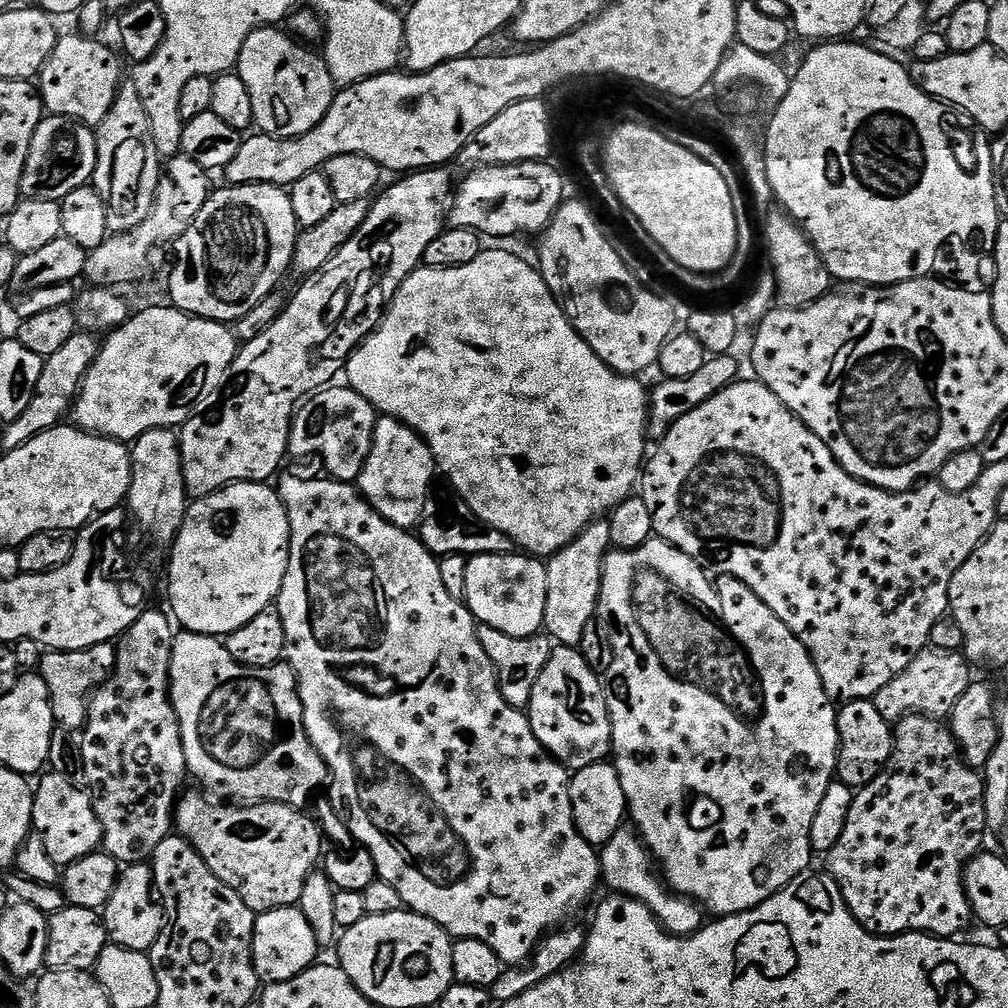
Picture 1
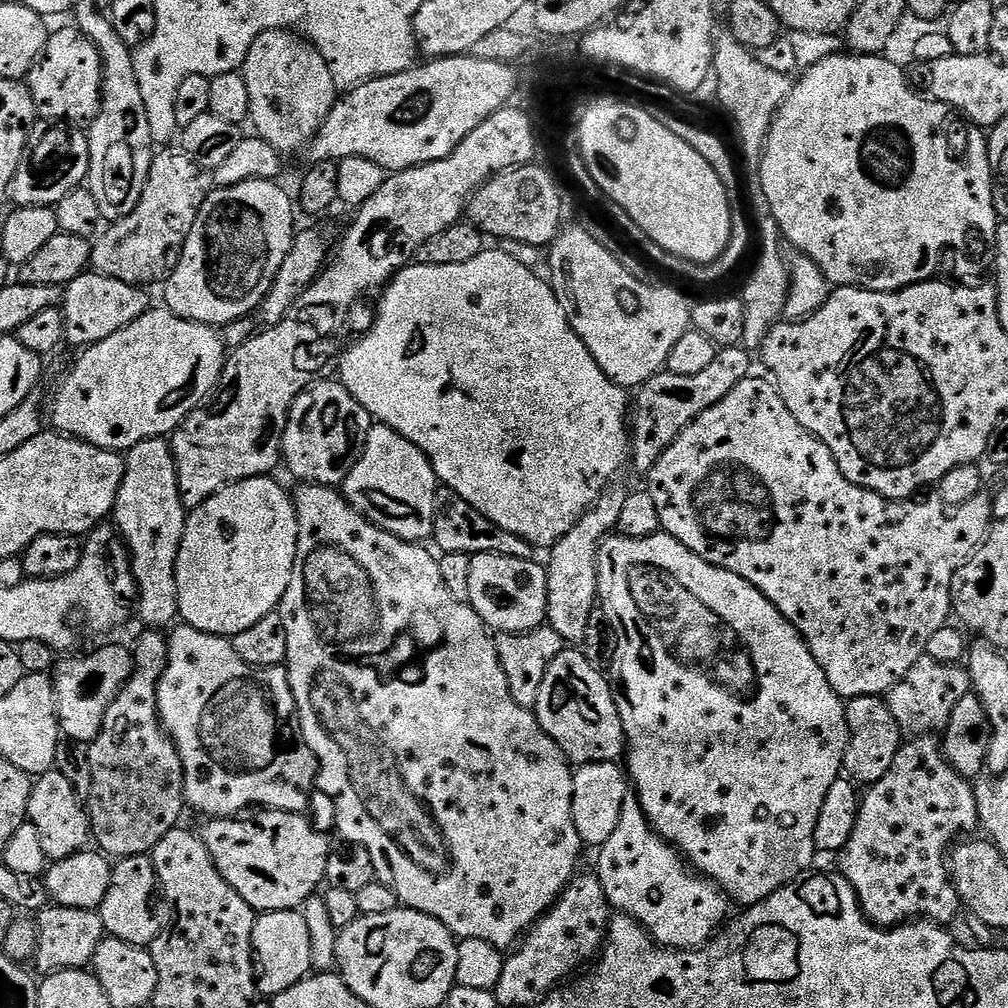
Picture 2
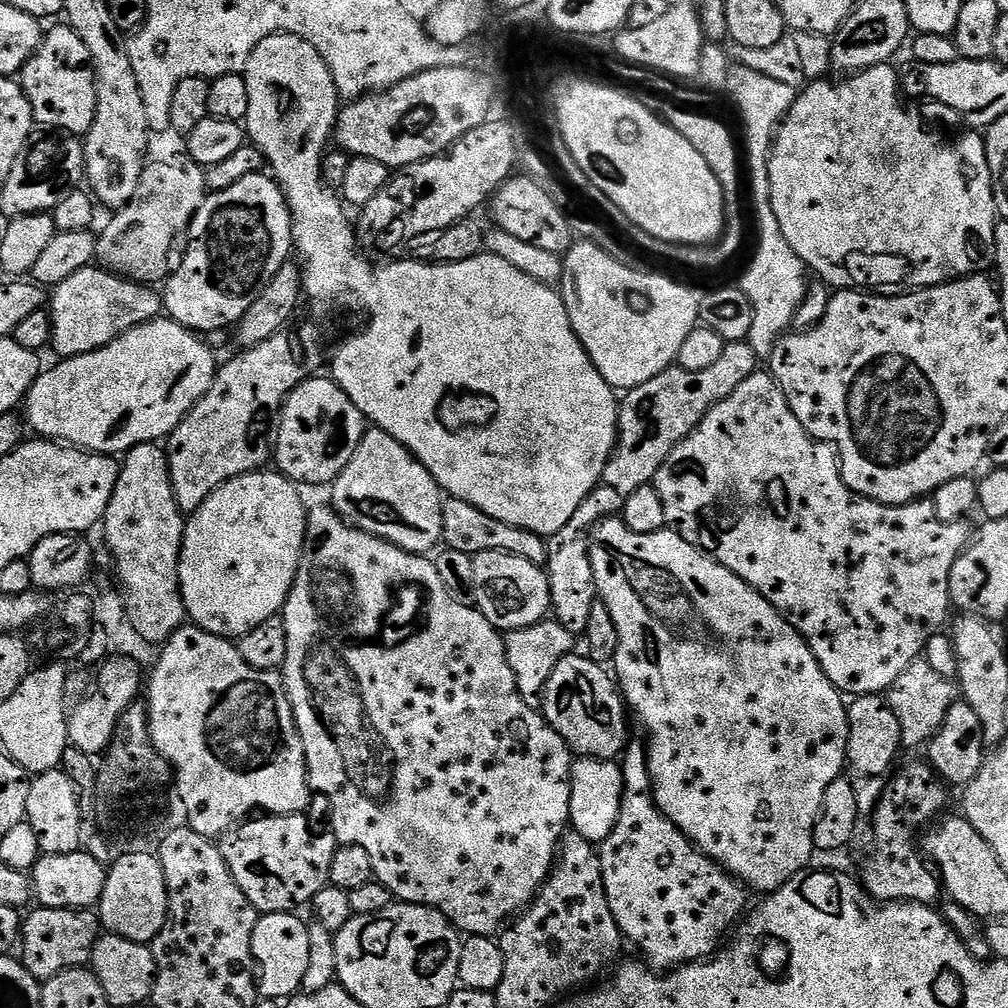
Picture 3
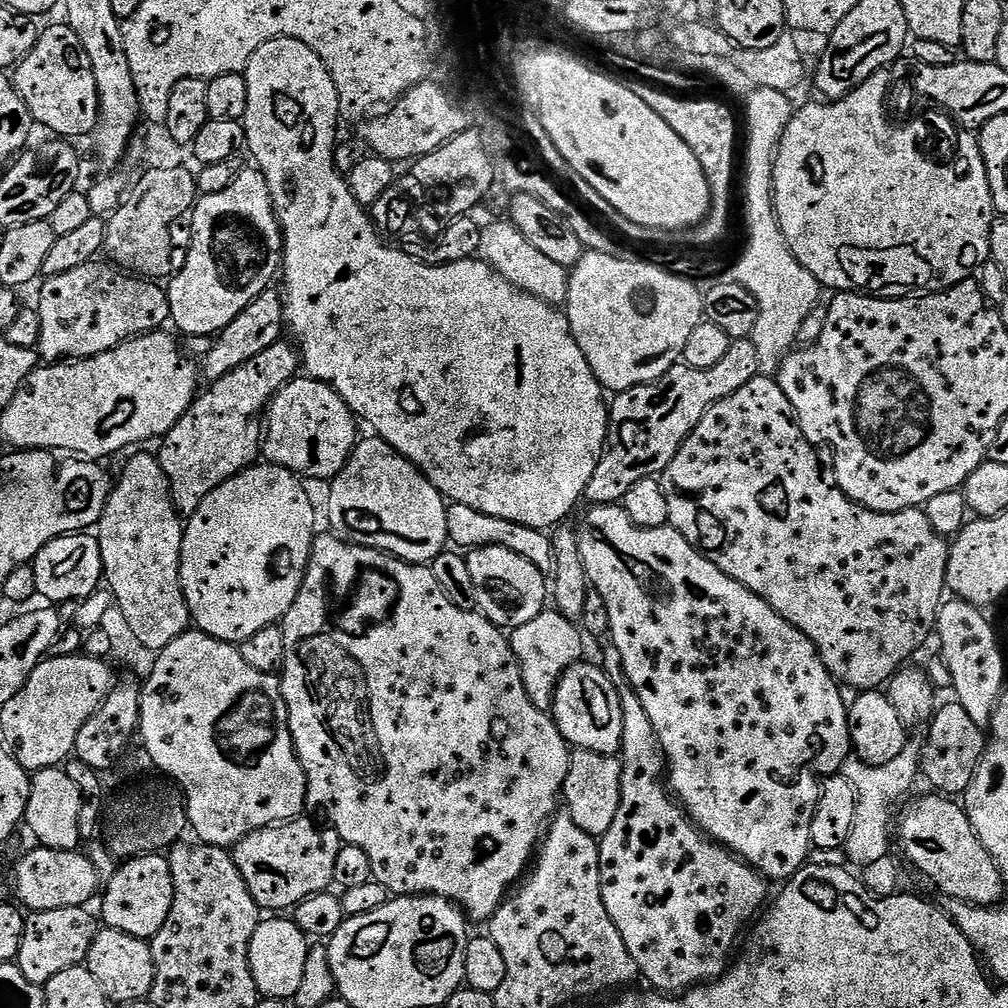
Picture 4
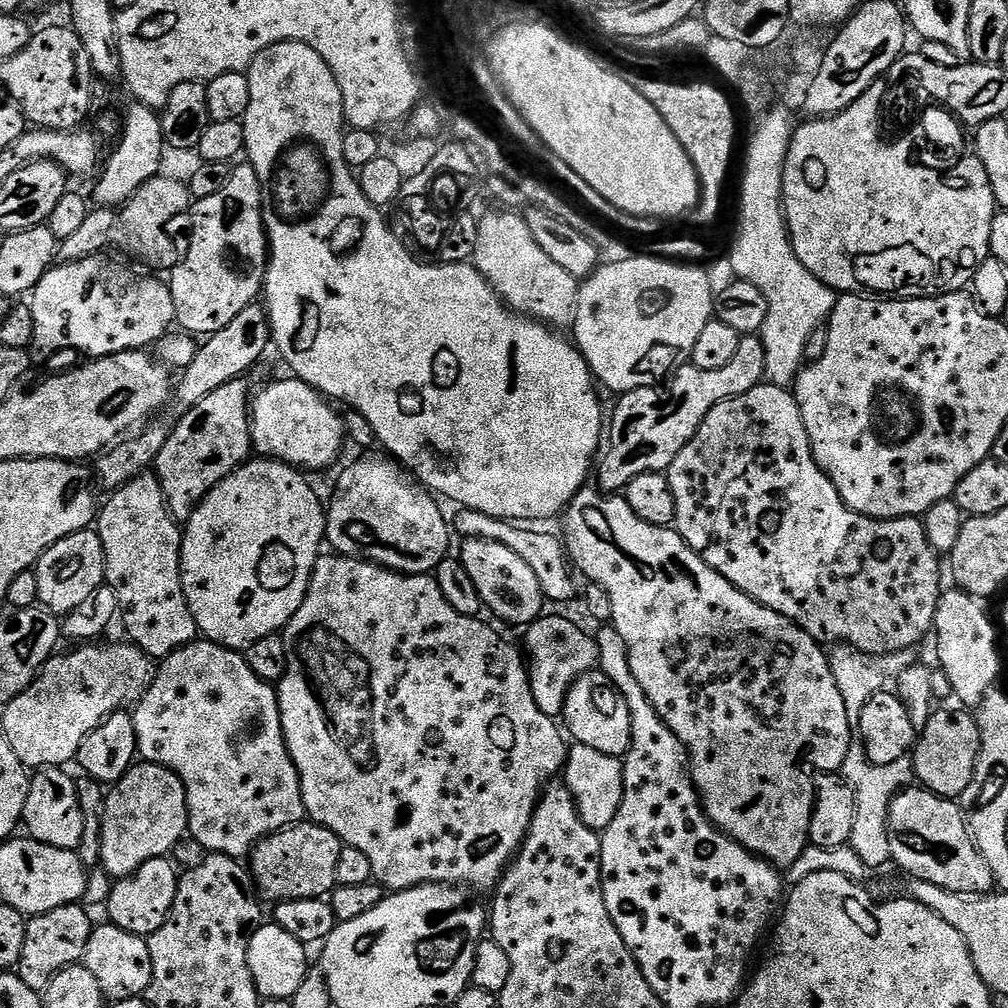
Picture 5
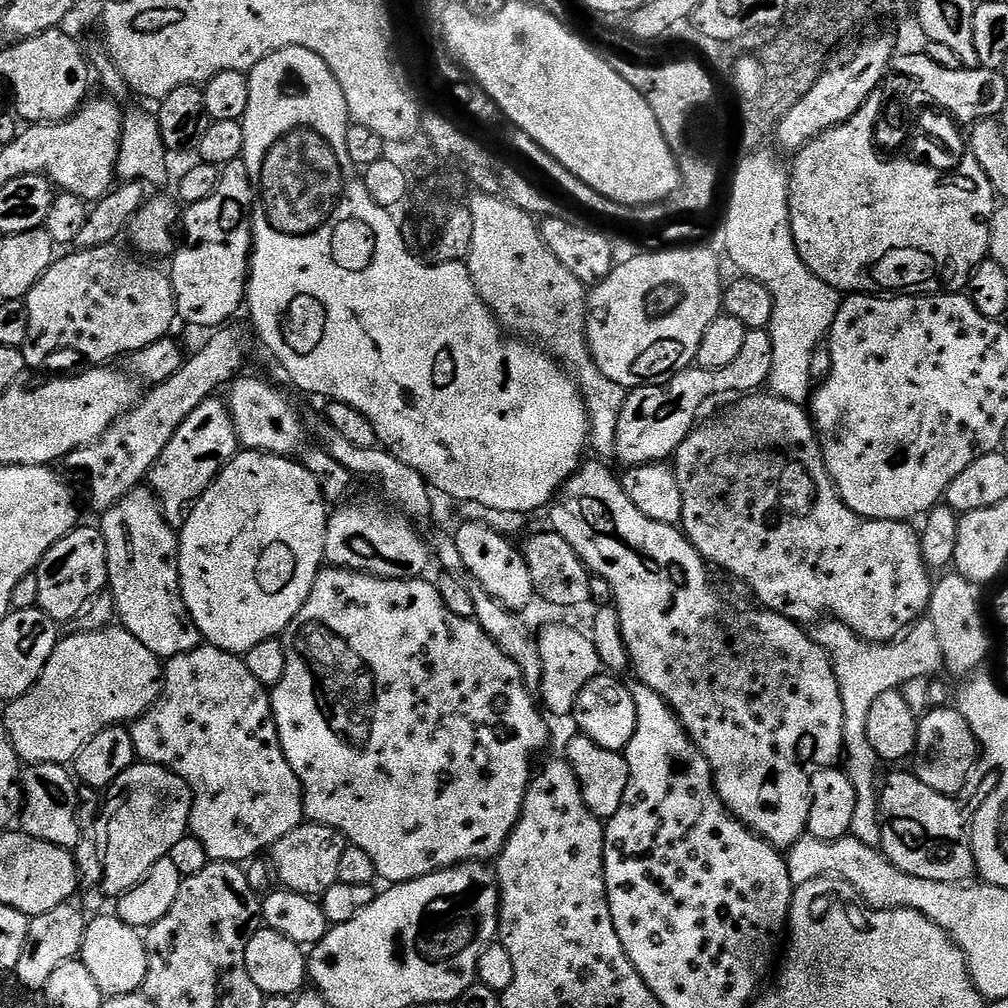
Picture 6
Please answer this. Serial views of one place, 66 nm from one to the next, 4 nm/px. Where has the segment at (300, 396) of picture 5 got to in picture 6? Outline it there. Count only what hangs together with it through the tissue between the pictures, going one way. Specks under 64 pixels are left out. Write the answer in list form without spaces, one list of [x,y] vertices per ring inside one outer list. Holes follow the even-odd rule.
[[[237,378],[227,389],[226,403],[236,427],[236,436],[245,449],[254,452],[273,452],[275,456],[291,457],[305,447],[306,424],[300,421],[296,408],[275,388],[264,380]]]

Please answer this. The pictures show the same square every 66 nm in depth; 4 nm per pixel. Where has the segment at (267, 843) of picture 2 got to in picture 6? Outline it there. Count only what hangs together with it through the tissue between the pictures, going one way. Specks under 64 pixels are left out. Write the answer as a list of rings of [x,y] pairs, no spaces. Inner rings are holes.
[[[305,822],[295,828],[286,838],[272,845],[270,849],[270,867],[275,879],[289,892],[297,892],[313,898],[323,897],[330,886],[338,882],[338,865],[342,859],[342,850],[346,846],[344,835],[325,824]]]

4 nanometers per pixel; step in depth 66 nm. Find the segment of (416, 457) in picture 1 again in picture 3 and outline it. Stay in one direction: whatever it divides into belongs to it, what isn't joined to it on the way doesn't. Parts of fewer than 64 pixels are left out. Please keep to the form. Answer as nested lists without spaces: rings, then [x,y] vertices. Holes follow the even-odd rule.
[[[372,426],[365,431],[362,442],[358,442],[358,450],[354,450],[354,458],[350,458],[350,466],[342,470],[342,474],[330,486],[330,492],[330,504],[334,511],[346,524],[360,528],[366,534],[377,536],[402,550],[417,554],[432,554],[441,547],[444,539],[442,510],[445,497],[434,482],[430,470],[426,470],[426,466],[422,466],[422,462],[418,462],[418,458],[414,458],[414,454],[406,450],[402,442],[398,442],[398,438],[386,434],[378,427]]]

